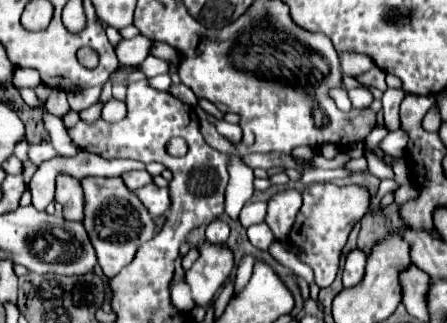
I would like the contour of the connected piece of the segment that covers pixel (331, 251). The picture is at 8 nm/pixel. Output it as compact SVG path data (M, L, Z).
M322 182L322 184L312 184L302 196L304 196L304 204L296 216L296 222L292 226L288 240L306 250L304 262L314 270L316 284L320 288L326 288L336 278L338 258L340 258L342 246L346 244L348 232L368 212L370 192L368 188L358 186L358 184L334 186L334 184Z

